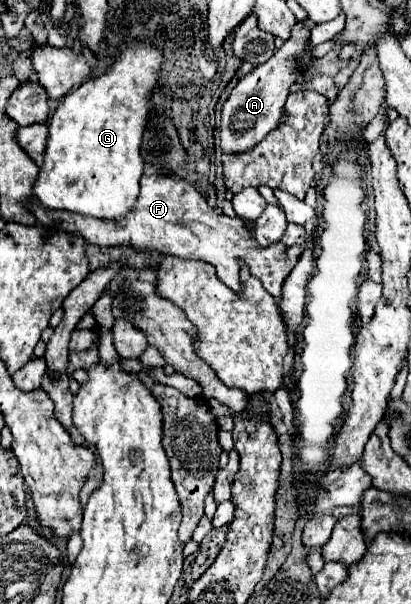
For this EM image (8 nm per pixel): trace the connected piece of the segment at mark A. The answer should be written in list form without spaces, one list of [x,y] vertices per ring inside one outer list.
[[[296,23],[292,27],[290,39],[262,65],[254,67],[248,75],[244,75],[238,85],[232,89],[228,101],[222,107],[222,149],[228,153],[244,153],[252,145],[260,143],[270,131],[280,125],[282,109],[290,87],[300,77],[298,57],[304,53],[310,39],[310,25]]]

